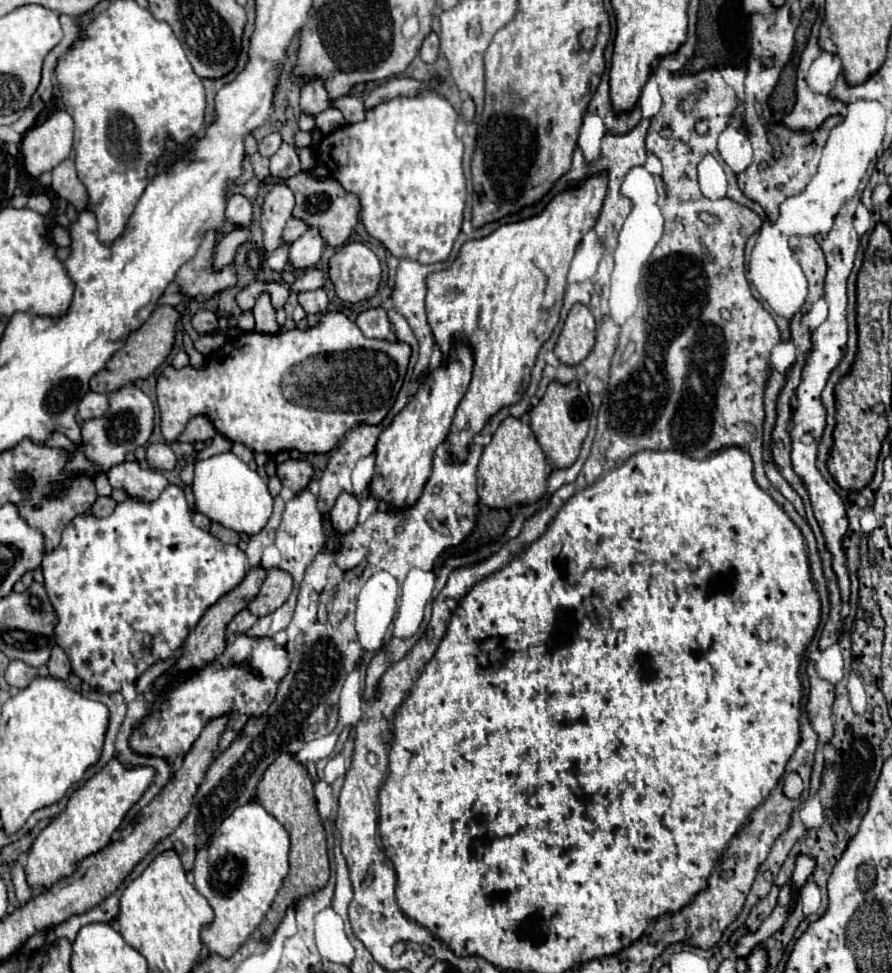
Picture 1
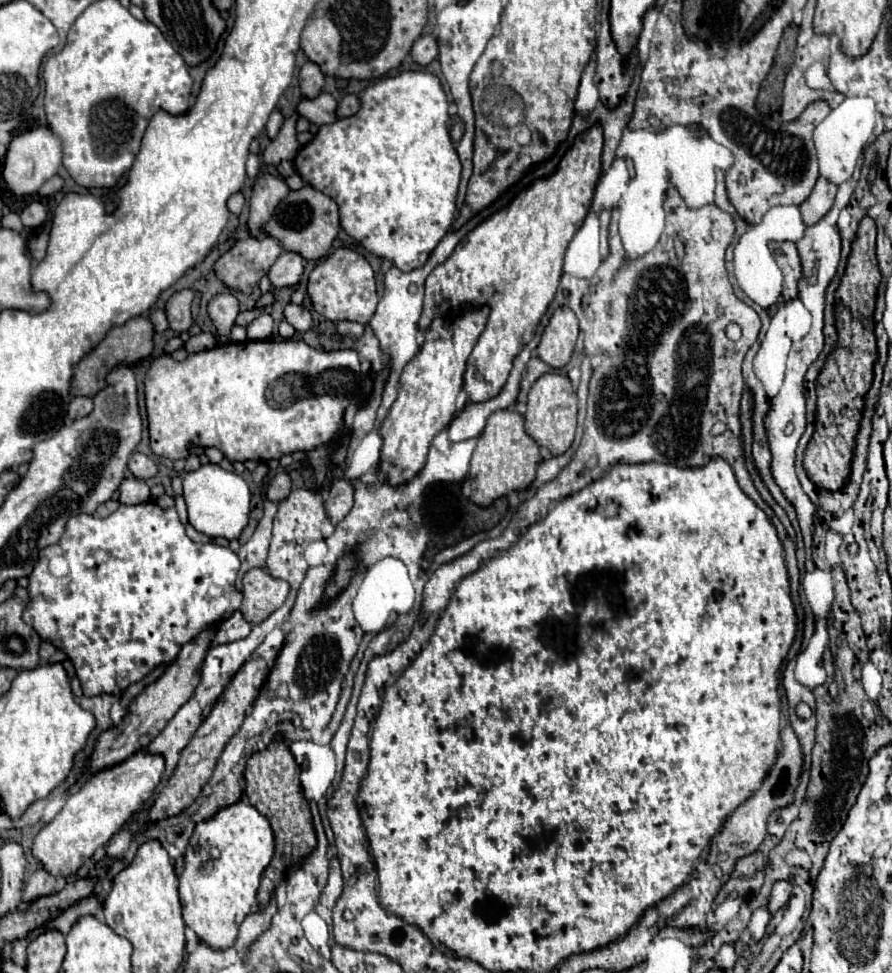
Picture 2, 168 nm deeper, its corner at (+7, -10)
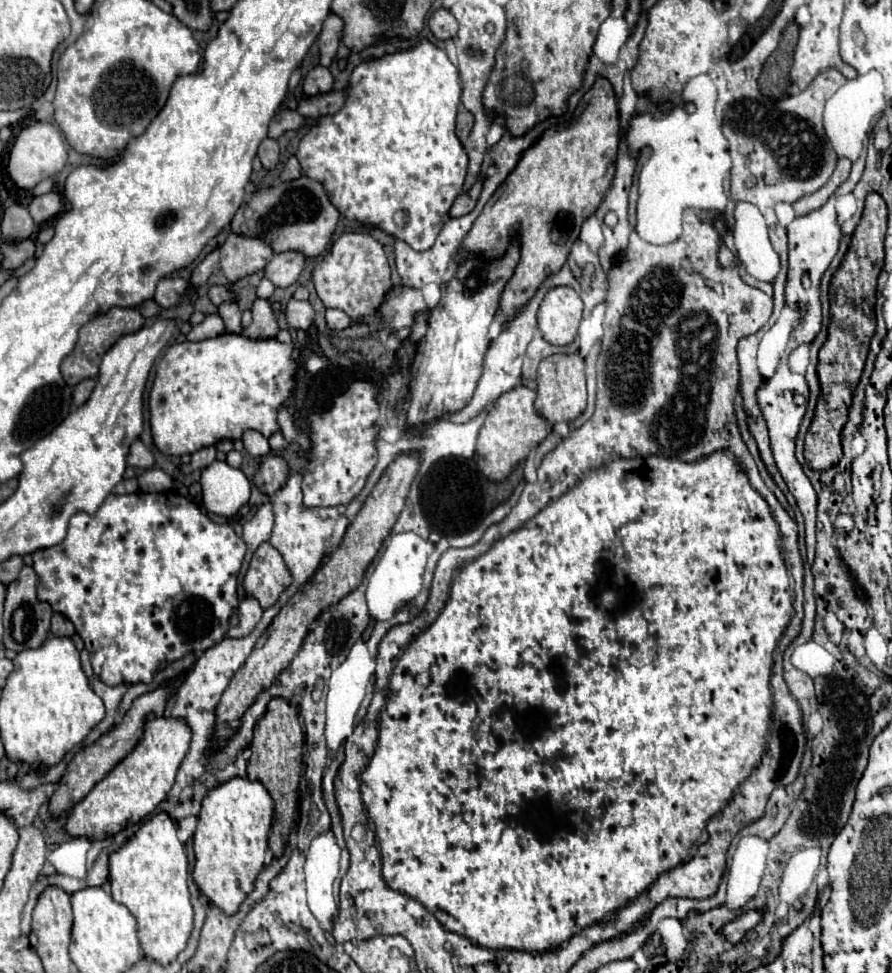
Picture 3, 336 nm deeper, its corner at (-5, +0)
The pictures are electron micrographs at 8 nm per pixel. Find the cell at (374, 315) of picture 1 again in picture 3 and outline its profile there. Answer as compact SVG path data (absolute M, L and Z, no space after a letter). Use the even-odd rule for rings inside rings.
M327 309L325 321L327 321L327 327L329 327L329 329L335 329L335 331L347 329L347 327L351 325L351 317L345 315L345 313L339 311L339 309Z

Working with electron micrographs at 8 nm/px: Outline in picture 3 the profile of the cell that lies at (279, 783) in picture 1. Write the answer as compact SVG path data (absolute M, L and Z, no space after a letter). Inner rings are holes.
M275 697L267 705L267 711L263 717L255 723L253 729L253 741L251 741L251 757L247 761L247 773L249 777L261 781L265 789L269 791L273 803L275 803L275 815L269 835L269 847L275 857L283 855L283 849L289 839L289 831L295 827L297 819L297 803L299 803L299 781L303 773L303 747L305 747L305 733L299 723L295 707Z

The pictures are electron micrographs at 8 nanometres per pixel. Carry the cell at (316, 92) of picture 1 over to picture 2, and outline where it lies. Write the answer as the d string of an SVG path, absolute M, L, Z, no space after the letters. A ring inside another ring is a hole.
M307 61L301 67L301 73L299 73L301 97L317 97L321 93L321 89L323 89L323 83L325 83L325 77L323 77L319 65Z

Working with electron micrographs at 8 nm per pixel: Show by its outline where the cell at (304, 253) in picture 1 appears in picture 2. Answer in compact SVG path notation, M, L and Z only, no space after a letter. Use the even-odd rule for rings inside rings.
M283 251L269 269L269 279L275 289L297 285L305 269L305 259L295 251Z

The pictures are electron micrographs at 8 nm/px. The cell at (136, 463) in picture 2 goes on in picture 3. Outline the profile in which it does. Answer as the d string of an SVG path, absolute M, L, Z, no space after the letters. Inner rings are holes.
M137 439L135 443L131 443L131 451L129 451L129 455L127 455L127 463L129 463L131 467L149 469L149 467L153 467L155 459L153 459L151 451Z

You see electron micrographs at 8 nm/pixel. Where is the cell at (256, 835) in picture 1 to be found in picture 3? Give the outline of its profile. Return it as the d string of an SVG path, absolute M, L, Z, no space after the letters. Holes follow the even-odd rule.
M243 777L229 779L223 787L213 787L203 799L197 829L193 835L195 867L193 879L207 899L233 915L243 903L247 893L253 889L253 881L265 865L265 849L269 829L273 823L273 799L259 781Z

